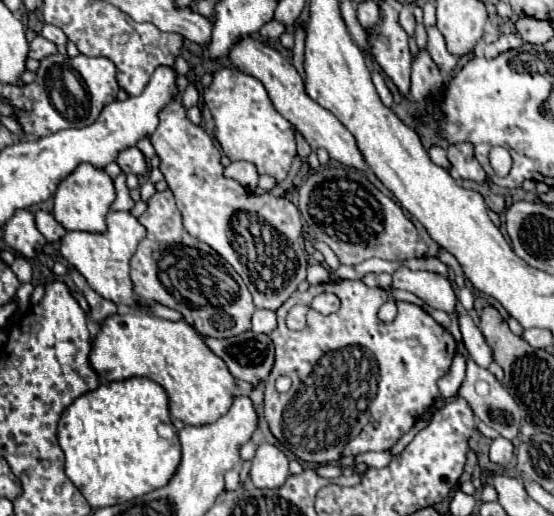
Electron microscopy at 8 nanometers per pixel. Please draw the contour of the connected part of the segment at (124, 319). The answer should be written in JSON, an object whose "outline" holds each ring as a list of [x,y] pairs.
{"outline":[[[142,310],[126,316],[114,314],[102,322],[90,352],[90,364],[104,382],[126,380],[128,376],[144,376],[158,382],[168,392],[170,414],[188,426],[216,422],[228,412],[236,396],[236,380],[226,362],[204,344],[190,324],[184,320],[170,322]]]}

